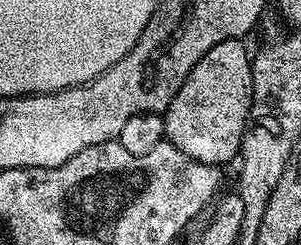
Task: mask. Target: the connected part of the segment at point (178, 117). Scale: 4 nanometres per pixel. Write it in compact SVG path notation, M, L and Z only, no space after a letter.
M229 39L208 49L166 106L166 139L196 161L223 165L239 154L242 134L250 122L250 98L254 95L252 51L246 45L243 40Z

